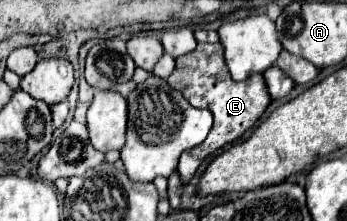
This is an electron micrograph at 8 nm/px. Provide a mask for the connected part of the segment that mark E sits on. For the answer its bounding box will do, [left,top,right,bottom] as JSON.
[168,43,270,185]

